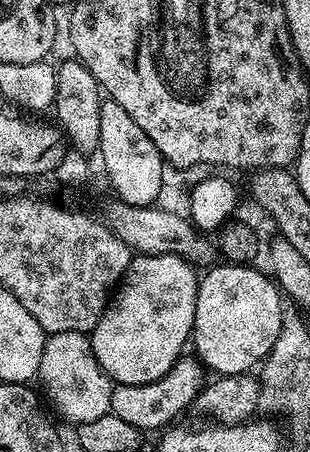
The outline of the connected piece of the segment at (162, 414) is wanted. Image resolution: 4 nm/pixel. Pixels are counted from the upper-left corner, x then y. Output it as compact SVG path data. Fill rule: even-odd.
M182 355L162 377L150 384L116 385L111 393L111 412L116 418L125 420L126 423L140 430L160 431L167 428L179 417L180 412L189 409L195 404L195 399L206 384L206 370L198 357ZM189 356L189 357L188 357Z

